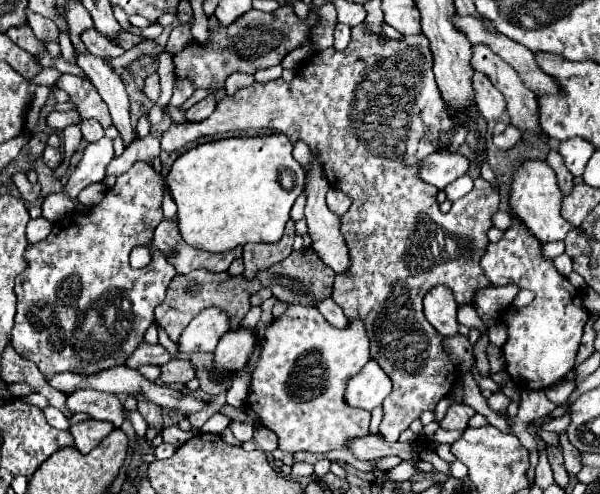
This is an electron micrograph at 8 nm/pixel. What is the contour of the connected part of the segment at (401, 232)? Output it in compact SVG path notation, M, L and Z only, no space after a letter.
M359 25L353 29L353 39L345 51L325 49L323 53L317 53L295 73L293 81L287 83L275 79L265 85L253 81L249 87L237 89L233 97L225 95L211 117L203 121L185 121L181 125L173 123L161 137L161 151L171 153L205 135L271 129L273 125L273 129L287 135L291 143L303 141L309 145L311 153L319 153L330 186L339 187L353 201L349 211L341 217L341 235L349 247L351 269L335 277L331 299L343 309L349 321L363 321L371 343L371 359L381 365L393 383L391 395L383 401L383 421L379 427L379 435L385 441L397 441L423 411L433 411L457 383L458 373L443 351L441 333L437 333L437 329L431 329L431 333L427 331L429 325L421 311L421 299L431 287L445 285L453 291L457 305L473 305L475 293L489 287L489 279L479 267L479 261L489 245L487 231L493 227L491 219L499 211L499 195L483 177L475 179L473 191L455 201L449 213L439 211L435 201L437 189L417 179L419 161L429 153L439 151L445 137L451 137L457 127L447 117L447 109L443 109L431 65L433 57L429 41L423 33L403 37L403 41L387 39L387 43L381 45L379 37L363 33L363 25Z

